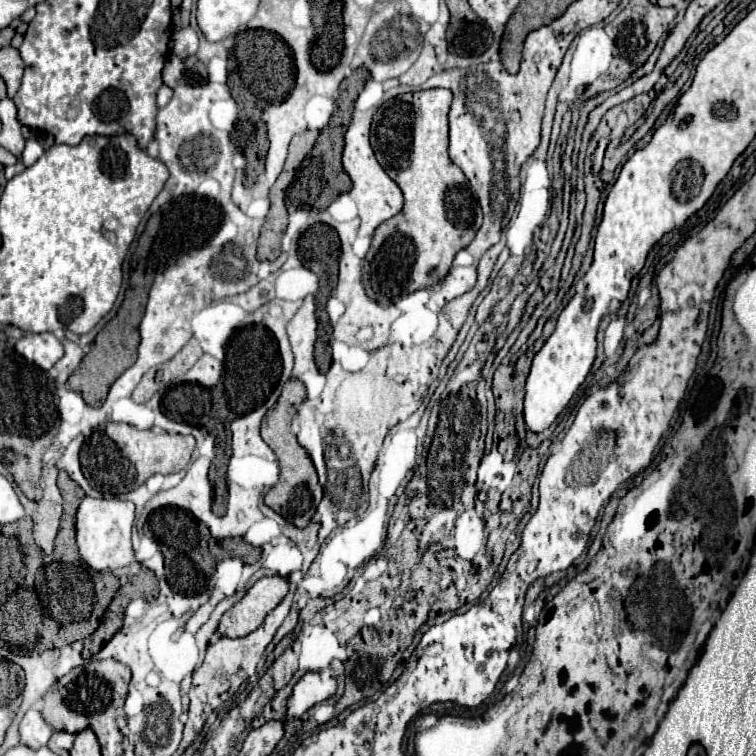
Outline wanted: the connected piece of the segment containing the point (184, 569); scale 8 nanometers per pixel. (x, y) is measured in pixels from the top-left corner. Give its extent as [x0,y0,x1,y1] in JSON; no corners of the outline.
[149,508,217,596]

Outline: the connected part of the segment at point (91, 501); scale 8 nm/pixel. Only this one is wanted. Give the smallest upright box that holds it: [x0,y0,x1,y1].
[75,496,135,570]

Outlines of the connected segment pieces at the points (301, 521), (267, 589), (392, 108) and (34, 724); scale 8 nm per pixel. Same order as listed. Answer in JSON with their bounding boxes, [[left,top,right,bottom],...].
[[261,400,323,528],[219,576,289,638],[363,88,483,304],[19,710,53,748]]

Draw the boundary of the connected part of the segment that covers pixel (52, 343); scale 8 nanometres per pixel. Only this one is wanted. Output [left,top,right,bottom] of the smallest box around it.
[15,332,65,370]

